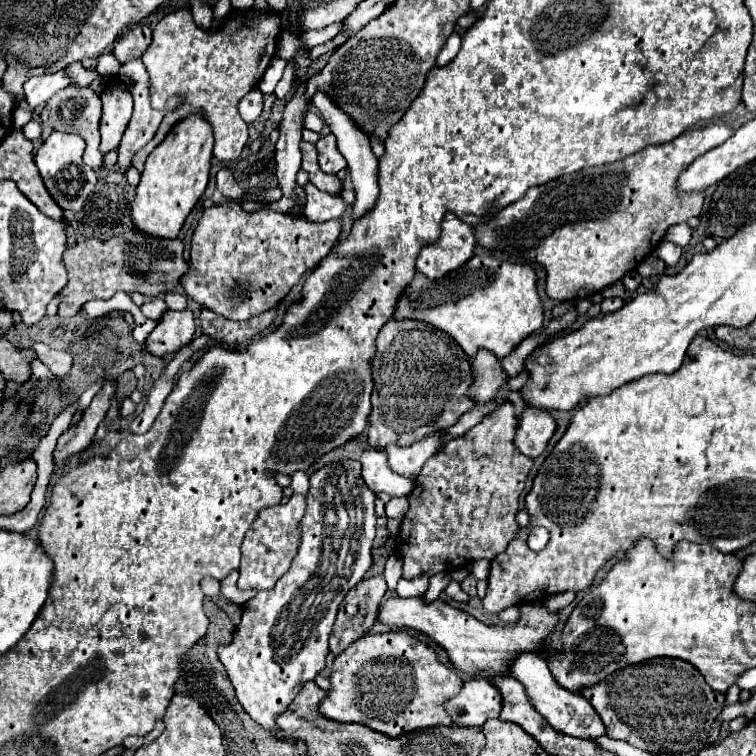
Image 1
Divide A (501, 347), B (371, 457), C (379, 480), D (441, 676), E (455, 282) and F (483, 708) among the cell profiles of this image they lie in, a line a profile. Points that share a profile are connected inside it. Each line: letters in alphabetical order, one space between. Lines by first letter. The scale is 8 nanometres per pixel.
A E
B C
D
F

